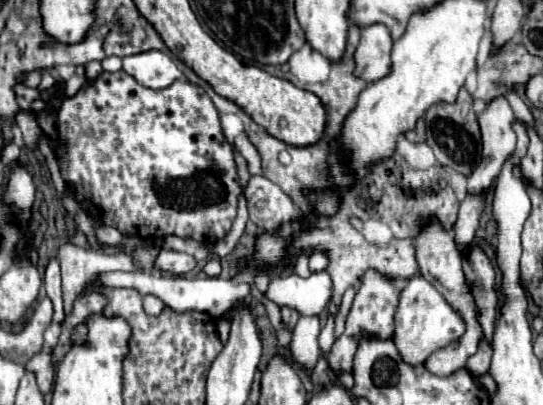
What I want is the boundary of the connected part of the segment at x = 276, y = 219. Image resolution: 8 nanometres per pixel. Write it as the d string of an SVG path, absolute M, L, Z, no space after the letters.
M251 176L245 188L245 196L249 206L249 220L267 232L279 230L283 224L301 218L295 202L265 176Z

